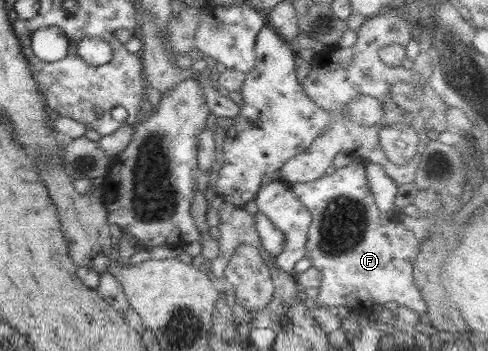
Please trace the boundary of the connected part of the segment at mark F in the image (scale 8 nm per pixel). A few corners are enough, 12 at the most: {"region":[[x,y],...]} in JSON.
{"region":[[352,161],[291,189],[319,307],[424,318],[418,238]]}

